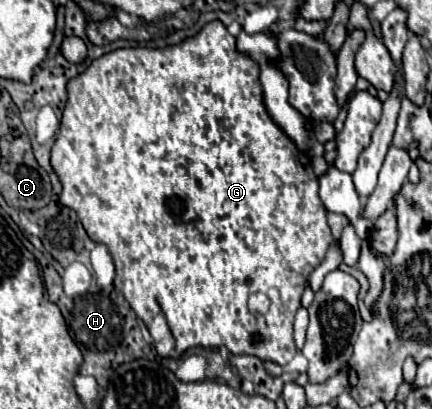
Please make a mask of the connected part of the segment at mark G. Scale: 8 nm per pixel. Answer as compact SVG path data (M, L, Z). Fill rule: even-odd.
M221 21L207 23L195 37L189 37L177 45L163 49L127 47L105 53L95 59L81 75L67 83L67 105L61 119L61 129L51 149L51 165L63 185L61 203L77 211L87 235L95 243L105 243L115 261L115 289L125 295L137 317L149 327L155 347L161 357L181 357L189 347L221 347L225 345L235 355L255 355L261 361L273 361L287 365L297 353L293 341L293 319L301 307L301 293L307 285L311 271L325 259L329 245L333 243L331 229L327 225L327 211L319 199L319 183L311 167L311 159L297 149L297 145L281 131L281 127L269 117L263 91L259 83L257 63L237 53L235 37L225 29ZM251 293L265 293L271 307L265 315L253 315L247 309L247 297Z

